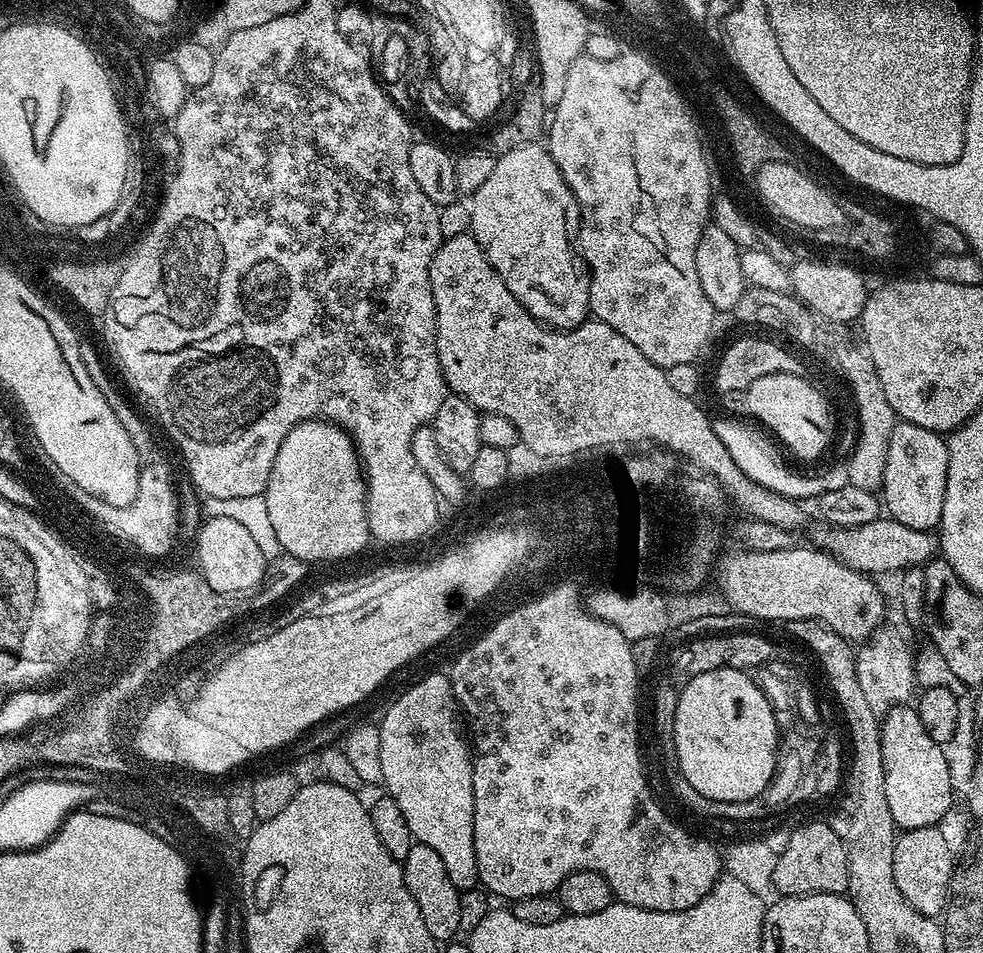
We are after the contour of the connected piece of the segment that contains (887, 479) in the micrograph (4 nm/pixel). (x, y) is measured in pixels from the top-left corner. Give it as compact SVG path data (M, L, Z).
M897 423L894 434L890 434L890 450L886 450L886 470L882 485L882 508L891 519L910 526L910 530L939 529L942 518L942 502L946 502L946 466L948 465L948 446L945 437L931 432L922 426Z

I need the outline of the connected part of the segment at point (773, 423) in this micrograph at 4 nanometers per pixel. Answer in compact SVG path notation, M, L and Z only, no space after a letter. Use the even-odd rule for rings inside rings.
M766 374L766 378L758 378L758 382L749 386L745 394L747 415L753 416L757 421L752 420L767 429L773 437L776 435L781 441L776 440L784 448L788 447L798 459L816 460L827 450L828 443L834 440L834 434L824 401L812 388L802 383L803 378L794 374Z

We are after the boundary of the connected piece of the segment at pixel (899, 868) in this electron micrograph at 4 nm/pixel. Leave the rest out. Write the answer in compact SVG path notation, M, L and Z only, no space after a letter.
M943 827L910 828L901 831L896 837L894 846L894 882L898 882L898 890L902 890L902 898L927 916L936 913L940 905L945 901L945 893L950 890L951 874L954 867L954 852L952 856L952 844L944 837Z

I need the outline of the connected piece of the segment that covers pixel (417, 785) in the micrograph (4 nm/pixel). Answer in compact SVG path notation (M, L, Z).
M436 672L412 684L378 720L382 738L382 778L387 795L398 802L398 810L406 817L406 826L417 844L430 846L438 852L450 877L460 891L468 891L479 883L477 855L474 854L474 778L472 777L473 749L462 723L462 713L456 702L452 681Z

